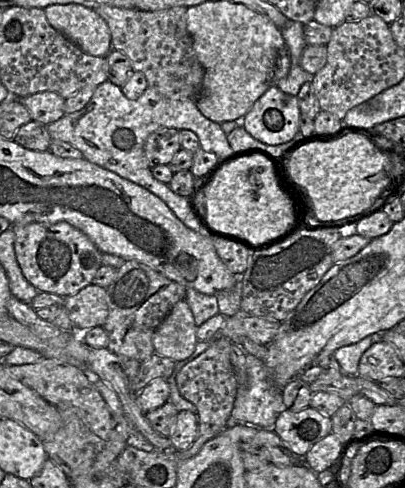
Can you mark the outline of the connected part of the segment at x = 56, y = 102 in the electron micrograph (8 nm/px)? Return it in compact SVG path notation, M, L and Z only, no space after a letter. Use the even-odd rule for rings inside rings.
M39 92L19 100L30 112L32 120L45 126L59 120L66 114L65 99L55 92Z

